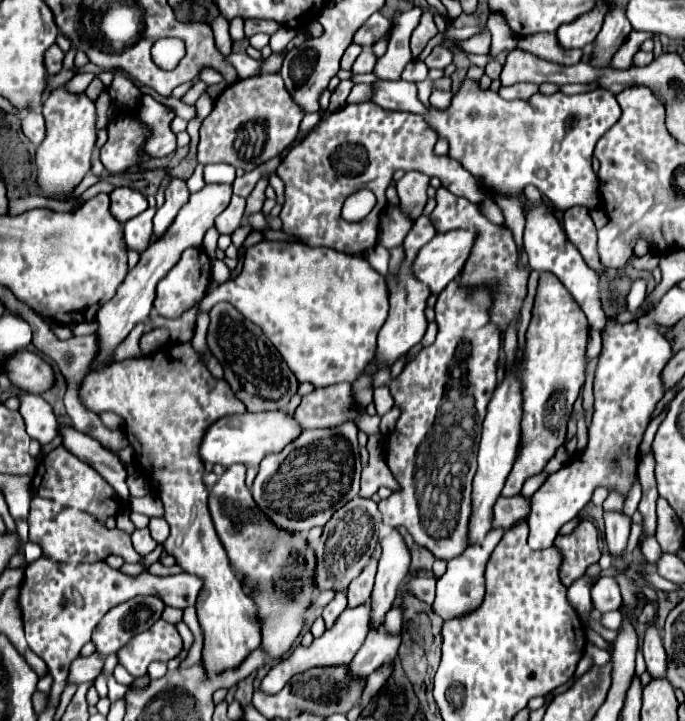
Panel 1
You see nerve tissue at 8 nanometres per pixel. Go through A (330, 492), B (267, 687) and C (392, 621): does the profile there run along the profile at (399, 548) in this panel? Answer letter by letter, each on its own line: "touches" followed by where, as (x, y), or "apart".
A: apart
B: touches (371, 612)
C: touches (385, 615)

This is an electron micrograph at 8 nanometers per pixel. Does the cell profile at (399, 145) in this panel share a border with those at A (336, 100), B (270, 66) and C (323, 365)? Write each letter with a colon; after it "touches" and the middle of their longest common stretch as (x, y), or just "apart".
A: touches (338, 109)
B: apart
C: touches (328, 247)

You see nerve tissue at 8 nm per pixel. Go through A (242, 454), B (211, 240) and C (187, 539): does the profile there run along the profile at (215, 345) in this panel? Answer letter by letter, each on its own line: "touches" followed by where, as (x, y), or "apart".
A: touches (265, 411)
B: apart
C: touches (235, 394)

